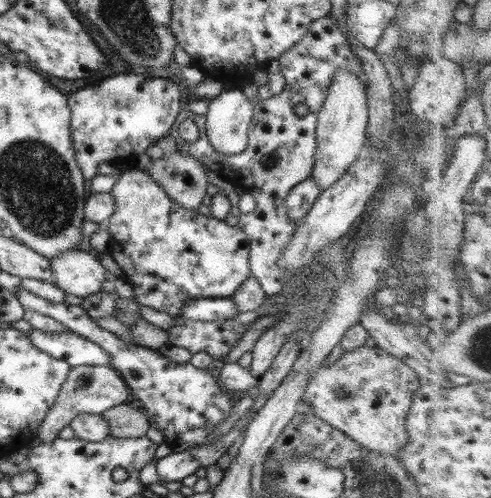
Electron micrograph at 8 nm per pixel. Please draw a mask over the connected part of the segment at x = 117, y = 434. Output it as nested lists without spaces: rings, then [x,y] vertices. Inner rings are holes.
[[[128,402],[104,410],[100,417],[107,425],[108,435],[113,438],[139,438],[149,428],[143,411]]]

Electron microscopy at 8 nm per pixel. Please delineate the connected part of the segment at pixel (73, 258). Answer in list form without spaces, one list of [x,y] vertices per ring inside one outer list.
[[[67,251],[49,258],[53,284],[66,294],[81,298],[101,291],[105,268],[88,251]]]

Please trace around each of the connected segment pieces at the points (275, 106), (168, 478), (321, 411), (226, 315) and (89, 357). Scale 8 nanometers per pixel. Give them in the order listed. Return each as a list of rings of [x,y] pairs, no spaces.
[[[329,16],[314,20],[303,38],[282,53],[276,61],[279,63],[278,73],[285,79],[285,86],[280,94],[254,102],[247,133],[247,146],[243,152],[224,155],[214,151],[203,132],[199,132],[199,138],[192,143],[183,141],[177,133],[182,121],[191,119],[194,123],[205,120],[203,116],[192,114],[184,105],[168,131],[168,135],[175,141],[177,151],[191,155],[210,172],[215,172],[233,188],[240,188],[242,192],[250,193],[255,200],[254,209],[246,214],[240,214],[236,226],[250,241],[248,269],[266,295],[280,292],[281,286],[291,277],[284,274],[276,265],[281,251],[287,246],[298,225],[297,221],[288,218],[284,201],[291,189],[299,182],[310,178],[316,147],[317,112],[325,100],[331,79],[337,68],[343,68],[345,73],[353,73],[353,77],[359,79],[364,88],[367,86],[365,74],[359,70],[355,54],[351,52],[341,29]]]
[[[163,449],[156,457],[156,473],[159,480],[165,482],[180,482],[185,476],[193,474],[199,468],[199,463],[188,453],[189,449],[169,452]]]
[[[364,344],[355,350],[343,351],[342,355],[329,367],[324,361],[316,372],[312,372],[308,378],[308,385],[304,387],[301,402],[308,402],[312,408],[311,414],[339,432],[345,433],[345,436],[353,442],[371,452],[397,458],[397,450],[401,450],[407,442],[405,419],[419,383],[419,377],[410,366],[377,346],[367,347]]]
[[[194,298],[181,305],[178,314],[187,320],[213,322],[232,318],[237,312],[230,298]]]
[[[31,330],[27,336],[37,350],[57,360],[64,360],[70,367],[110,366],[110,356],[105,350],[69,331],[56,334]]]

